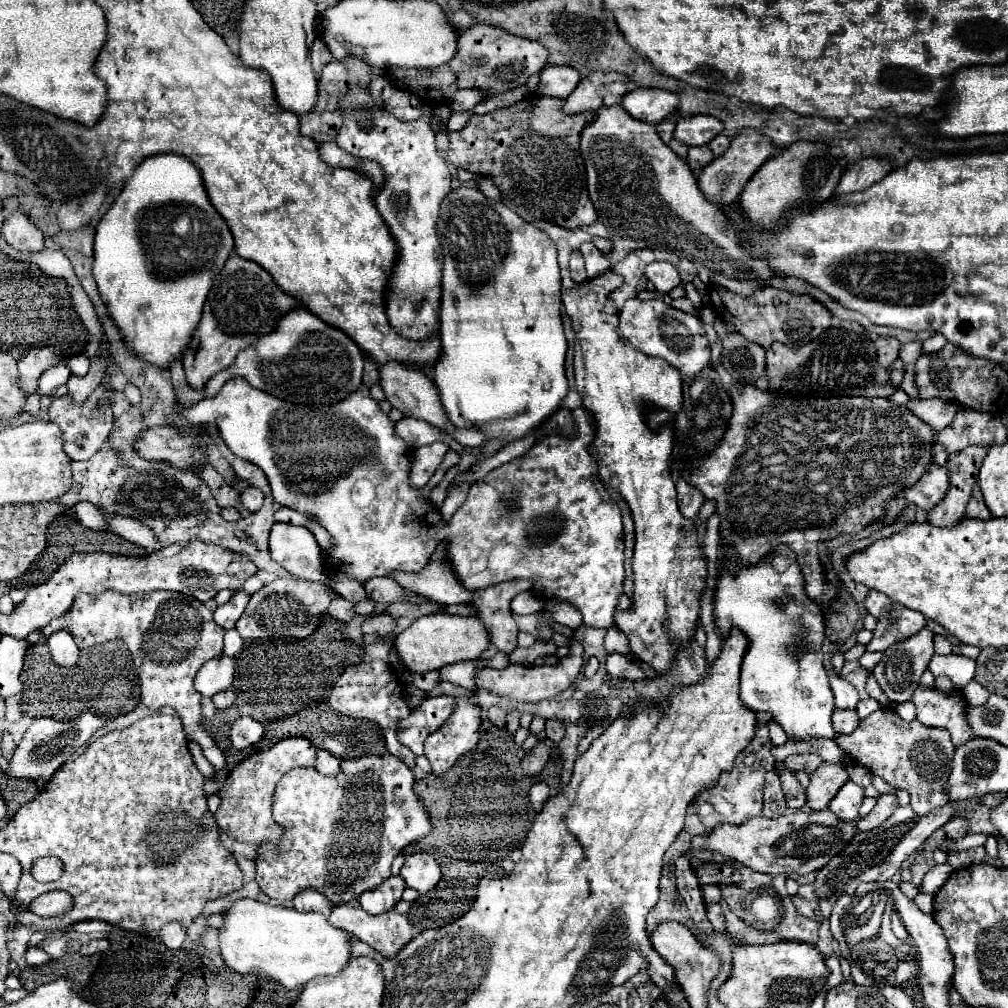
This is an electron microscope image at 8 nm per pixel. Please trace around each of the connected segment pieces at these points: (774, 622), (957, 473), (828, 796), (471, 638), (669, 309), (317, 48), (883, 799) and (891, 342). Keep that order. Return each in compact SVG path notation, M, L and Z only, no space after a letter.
M782 545L782 573L776 571L774 555L766 557L764 561L760 561L760 563L754 565L754 567L740 567L740 571L738 571L736 577L732 577L730 573L722 571L722 573L720 573L720 579L718 579L718 587L716 587L714 607L716 607L716 609L714 609L714 613L716 613L716 631L718 631L722 637L726 637L732 627L740 627L740 629L746 633L748 641L750 641L748 651L746 651L744 661L742 661L742 673L740 673L740 699L742 699L742 703L744 703L748 709L752 709L754 713L770 713L770 717L786 731L788 739L802 739L802 741L812 739L812 737L836 739L838 733L834 731L832 721L830 721L830 717L832 717L832 713L834 713L834 695L832 695L832 689L830 689L830 683L828 683L828 675L826 675L826 671L824 671L824 651L822 651L824 639L826 639L826 635L824 635L824 615L822 615L822 611L816 607L816 603L810 601L808 595L804 593L804 577L802 577L802 573L800 573L798 563L796 563L794 551L792 551L788 545Z
M972 445L972 449L964 449L964 453L956 453L948 459L946 469L950 473L950 491L928 513L928 523L936 527L952 527L964 519L964 509L986 453L988 449L982 445Z
M822 763L812 775L810 775L810 787L806 789L808 805L814 811L826 809L830 801L836 797L840 787L848 781L848 771L840 763Z
M444 611L416 619L408 629L404 629L396 637L396 651L402 659L402 663L414 673L442 669L444 665L452 665L452 663L460 663L460 661L474 661L488 647L490 647L488 629L480 619L448 615Z
M628 299L620 311L620 333L642 353L666 359L680 371L682 379L694 377L696 373L700 373L700 369L704 369L710 363L708 339L700 319L696 315L682 313L660 299Z
M318 37L310 49L310 57L312 57L312 65L314 65L314 73L316 77L320 77L320 69L332 61L332 53L330 49L326 47L326 43Z
M884 793L884 795L880 795L876 807L872 809L872 813L870 813L868 817L862 817L862 819L856 823L858 831L870 831L870 829L880 827L880 825L894 813L896 807L898 807L898 799L896 799L894 793Z
M878 337L874 341L876 349L878 349L878 361L884 367L892 367L892 363L898 359L898 351L900 351L900 341L894 337Z

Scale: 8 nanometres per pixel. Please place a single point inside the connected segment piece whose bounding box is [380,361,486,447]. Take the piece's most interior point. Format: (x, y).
(407, 389)

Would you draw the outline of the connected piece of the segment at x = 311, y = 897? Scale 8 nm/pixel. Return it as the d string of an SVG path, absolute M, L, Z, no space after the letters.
M304 889L304 893L298 893L292 899L292 907L296 911L314 911L314 913L322 913L324 917L330 915L332 905L334 903L328 901L322 893L316 893L316 891L310 891L310 889Z

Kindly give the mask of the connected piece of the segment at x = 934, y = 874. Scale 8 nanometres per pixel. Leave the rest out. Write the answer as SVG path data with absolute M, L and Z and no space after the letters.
M947 863L935 865L924 876L920 892L929 894L938 892L953 872L954 869Z

